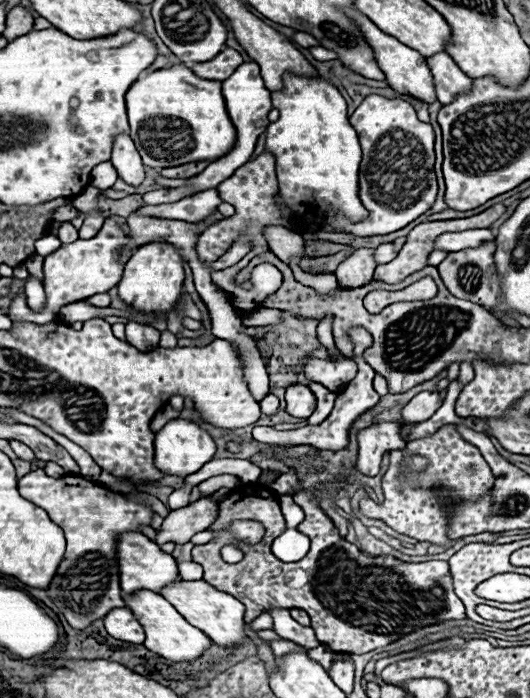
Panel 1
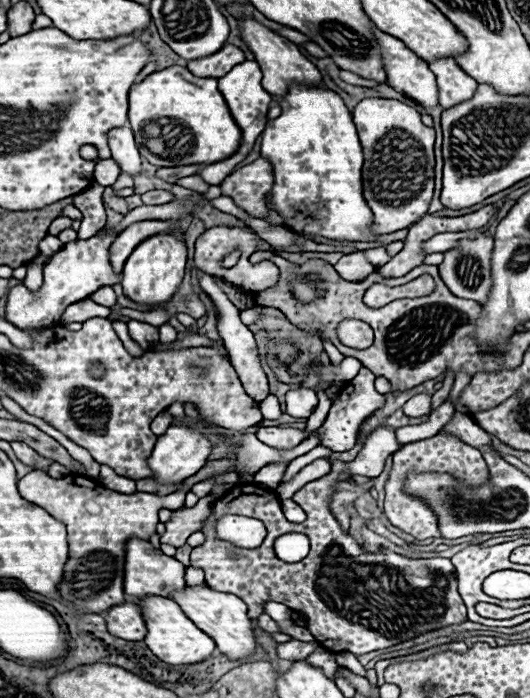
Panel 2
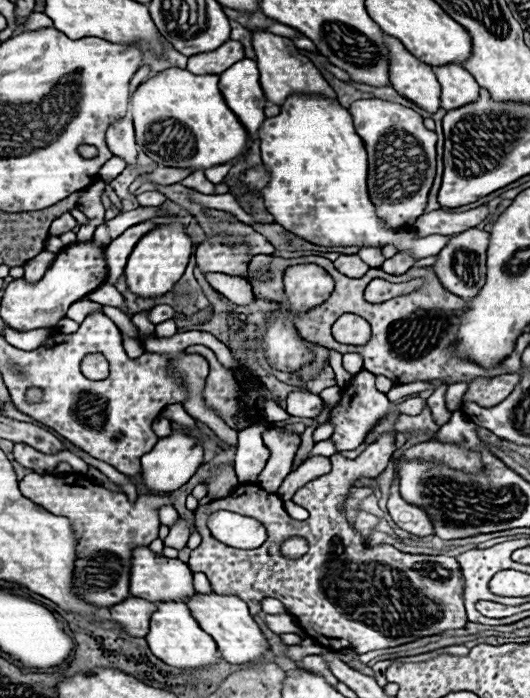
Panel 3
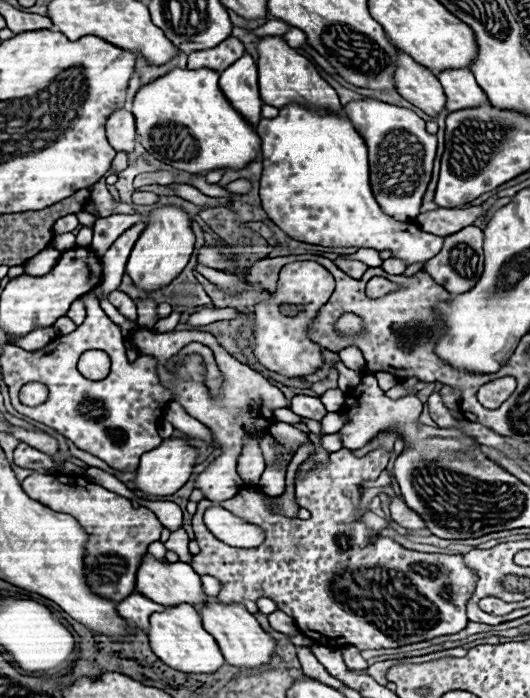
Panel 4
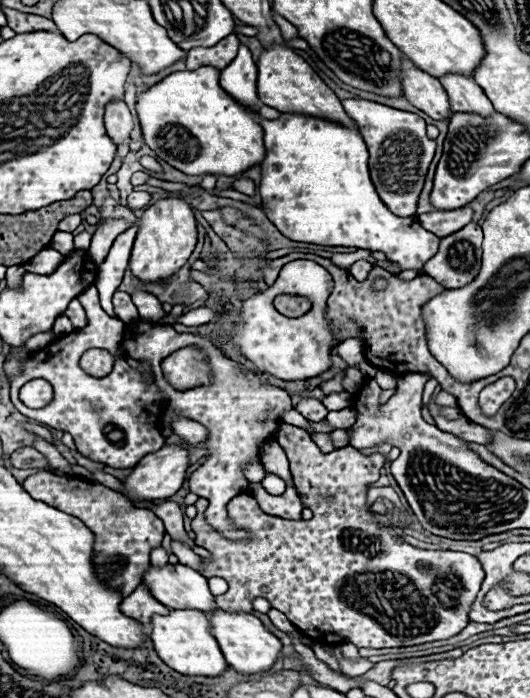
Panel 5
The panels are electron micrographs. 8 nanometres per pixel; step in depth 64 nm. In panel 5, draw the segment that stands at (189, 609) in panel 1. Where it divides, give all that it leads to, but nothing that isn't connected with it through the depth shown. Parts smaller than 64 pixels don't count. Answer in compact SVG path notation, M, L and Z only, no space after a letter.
M220 608L212 610L206 616L208 616L212 634L218 640L228 666L232 666L234 670L238 670L242 674L264 672L280 656L280 648L282 648L280 640L274 634L270 634L256 616L252 616L248 612L228 612L228 610L220 610Z

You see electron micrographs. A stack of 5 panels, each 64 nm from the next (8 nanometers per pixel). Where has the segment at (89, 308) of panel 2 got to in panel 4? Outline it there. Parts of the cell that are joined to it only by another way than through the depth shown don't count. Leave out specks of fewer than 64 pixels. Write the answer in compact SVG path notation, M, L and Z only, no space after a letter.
M81 299L75 300L71 304L66 316L74 320L76 324L82 324L84 318L86 318L86 304Z

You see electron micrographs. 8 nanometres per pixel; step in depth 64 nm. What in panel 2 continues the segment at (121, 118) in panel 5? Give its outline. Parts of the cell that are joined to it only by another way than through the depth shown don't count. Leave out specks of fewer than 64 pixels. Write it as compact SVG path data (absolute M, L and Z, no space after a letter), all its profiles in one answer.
M130 126L110 130L108 142L112 150L112 160L116 160L120 170L132 178L138 176L142 172L142 162L140 162L140 154L138 154Z

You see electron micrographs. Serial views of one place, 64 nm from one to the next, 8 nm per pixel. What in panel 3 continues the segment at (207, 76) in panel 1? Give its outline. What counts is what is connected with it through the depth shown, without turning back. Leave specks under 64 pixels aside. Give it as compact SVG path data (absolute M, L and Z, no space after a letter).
M228 40L212 52L190 56L188 58L188 70L194 74L222 74L232 64L240 62L242 58L244 58L242 44L236 40Z

